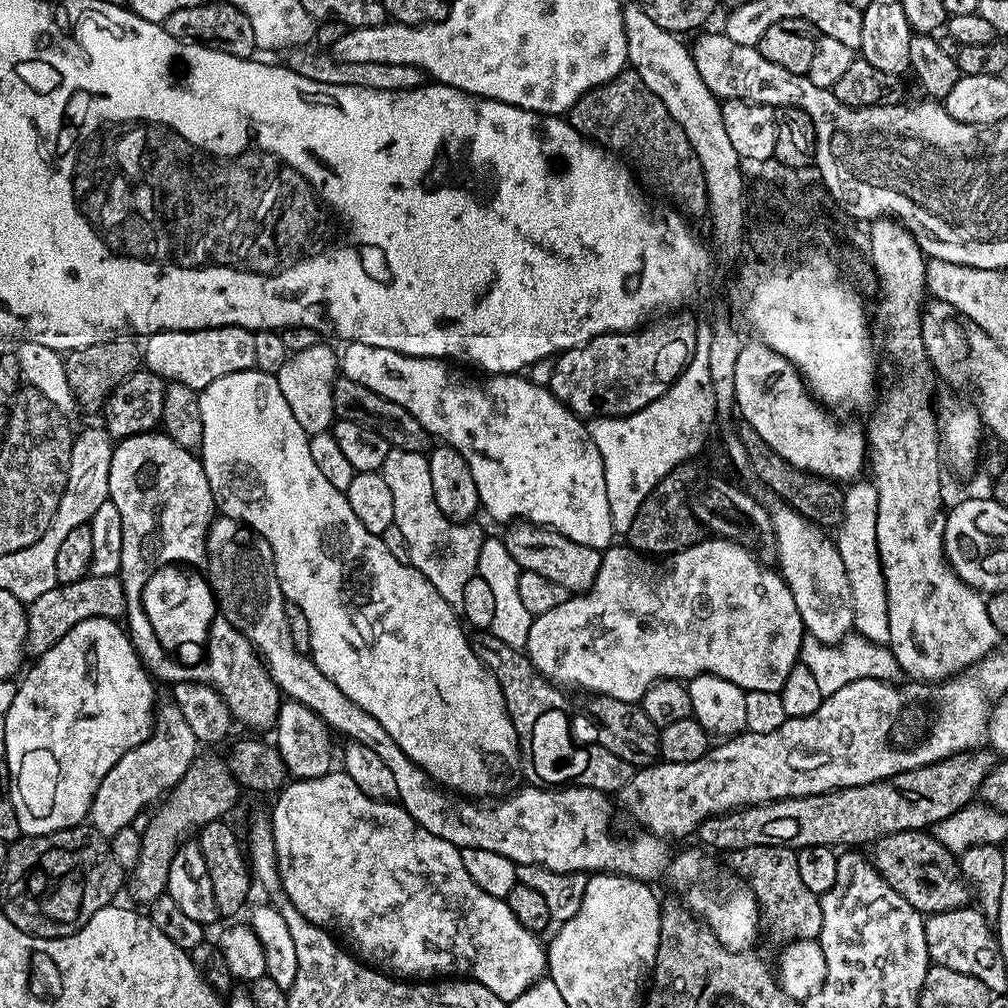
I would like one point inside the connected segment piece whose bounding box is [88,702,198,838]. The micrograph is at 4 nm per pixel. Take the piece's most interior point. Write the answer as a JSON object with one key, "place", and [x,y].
{"place":[142,776]}

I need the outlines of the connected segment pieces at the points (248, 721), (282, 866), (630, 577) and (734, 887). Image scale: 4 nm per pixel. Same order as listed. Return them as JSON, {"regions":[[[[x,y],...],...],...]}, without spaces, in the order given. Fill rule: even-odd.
{"regions":[[[[153,430],[143,432],[137,436],[131,436],[125,440],[119,441],[112,449],[112,461],[110,462],[110,490],[108,498],[118,506],[118,514],[122,514],[122,562],[120,563],[119,577],[125,588],[125,600],[127,604],[126,623],[127,631],[132,638],[132,644],[136,648],[141,660],[144,661],[145,668],[157,681],[168,680],[169,685],[178,682],[202,682],[211,684],[220,696],[230,706],[233,721],[245,724],[248,728],[268,728],[271,729],[276,722],[276,715],[280,713],[282,703],[282,693],[280,687],[272,680],[272,676],[264,666],[257,651],[252,643],[229,620],[221,616],[220,609],[216,607],[216,597],[212,595],[212,588],[208,585],[205,573],[202,569],[206,564],[206,553],[204,542],[208,539],[208,528],[211,526],[218,509],[212,491],[210,482],[206,482],[204,465],[189,449],[178,446],[169,436],[164,435],[163,431]]],[[[333,770],[322,778],[313,780],[292,780],[285,783],[275,797],[276,805],[270,811],[272,822],[272,837],[274,838],[274,850],[276,851],[276,865],[280,875],[280,887],[289,902],[310,921],[311,924],[318,924],[322,928],[336,930],[340,927],[348,935],[347,947],[363,963],[385,973],[395,974],[400,978],[432,978],[435,972],[448,972],[444,974],[455,974],[460,978],[475,980],[476,983],[486,986],[498,998],[511,1002],[526,991],[531,984],[536,983],[545,975],[548,966],[548,953],[541,937],[535,932],[526,930],[514,914],[510,914],[510,906],[507,899],[491,896],[466,874],[466,866],[462,866],[460,849],[454,847],[450,842],[430,834],[399,803],[387,800],[375,800],[366,795],[358,786],[354,786],[352,779],[342,770]]],[[[702,538],[694,546],[681,552],[673,552],[671,556],[653,558],[635,548],[612,546],[603,553],[604,561],[598,570],[598,578],[592,587],[583,594],[569,595],[562,606],[554,606],[554,610],[546,610],[546,614],[535,617],[530,626],[526,655],[536,671],[557,686],[569,684],[572,688],[585,688],[588,694],[599,694],[618,698],[627,704],[636,704],[646,694],[646,690],[660,680],[687,681],[693,676],[708,673],[718,678],[728,679],[732,683],[747,691],[772,691],[779,693],[786,682],[786,674],[794,667],[800,658],[800,647],[804,641],[806,631],[802,618],[799,616],[798,606],[794,604],[794,596],[790,586],[784,581],[775,567],[763,568],[759,564],[757,553],[743,548],[729,540],[719,538]]],[[[703,847],[688,848],[671,857],[666,869],[667,879],[672,879],[672,884],[678,891],[684,892],[683,903],[693,916],[699,918],[714,933],[720,944],[724,944],[731,952],[742,952],[753,947],[756,935],[762,929],[762,913],[759,904],[756,903],[756,896],[752,892],[752,885],[739,871],[727,868],[715,860],[715,855],[709,854]]]]}

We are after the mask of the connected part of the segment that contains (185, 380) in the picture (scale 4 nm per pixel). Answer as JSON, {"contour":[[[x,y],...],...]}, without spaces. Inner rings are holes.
{"contour":[[[234,327],[154,332],[143,341],[142,364],[165,382],[202,390],[210,386],[210,382],[226,378],[226,374],[255,369],[254,338],[249,329]]]}

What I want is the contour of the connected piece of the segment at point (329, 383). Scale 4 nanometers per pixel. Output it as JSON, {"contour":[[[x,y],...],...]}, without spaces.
{"contour":[[[324,342],[310,346],[310,350],[293,352],[287,362],[274,373],[282,398],[290,402],[290,411],[298,418],[298,426],[309,434],[326,432],[337,419],[334,410],[334,382],[338,375],[338,352]]]}

